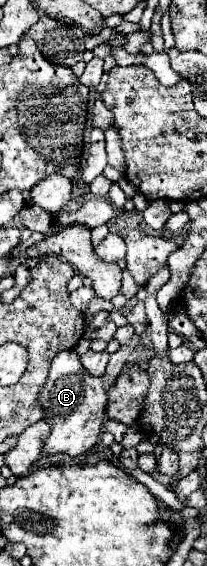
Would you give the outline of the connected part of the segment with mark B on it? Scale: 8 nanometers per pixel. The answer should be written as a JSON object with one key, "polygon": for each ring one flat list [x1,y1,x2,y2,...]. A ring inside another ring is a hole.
{"polygon":[[134,334,128,346,122,346,118,352,112,354,108,370,104,376,92,376,84,370,84,366,78,360,78,354,74,350,64,350,54,356,50,364,50,376,44,384,42,392,42,406,46,410,44,418,52,422,52,434,48,436,48,444,44,446,44,456,48,454,70,454,80,456,86,450,90,450,98,434,102,432,102,420,104,420,104,408,106,408,106,390,116,382,118,374,124,368,124,362,128,362,130,352,140,344,140,336]]}

